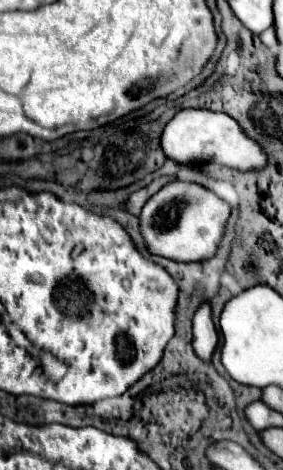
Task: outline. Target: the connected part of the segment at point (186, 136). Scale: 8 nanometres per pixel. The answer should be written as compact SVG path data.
M210 110L178 112L162 132L162 150L166 158L176 160L178 164L204 164L216 160L218 164L236 170L258 170L266 162L266 154L262 154L260 146L250 142L250 138L242 134L242 128L230 116Z

